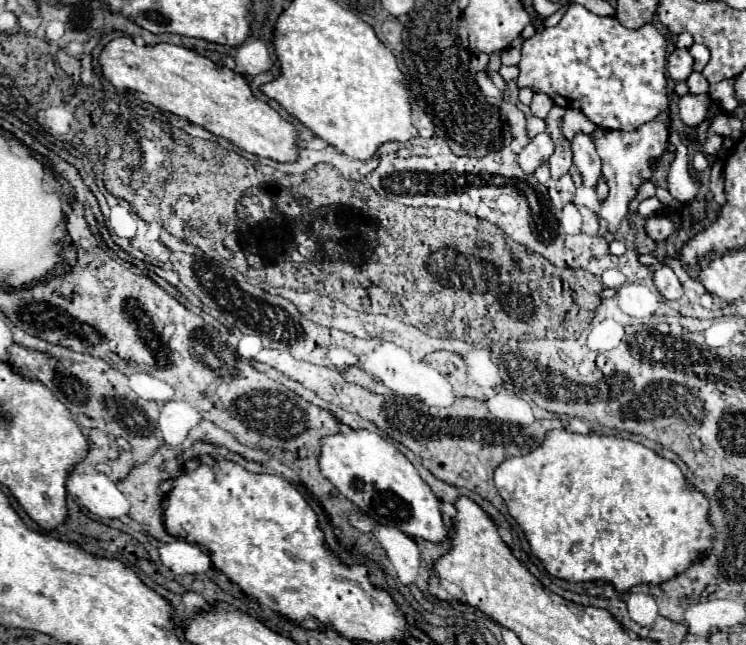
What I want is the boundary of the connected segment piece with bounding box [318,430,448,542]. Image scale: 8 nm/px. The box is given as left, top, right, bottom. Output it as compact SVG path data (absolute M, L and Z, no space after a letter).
M346 430L324 436L320 446L320 472L364 514L378 522L392 522L404 534L428 542L442 542L448 538L438 498L392 442L370 430Z

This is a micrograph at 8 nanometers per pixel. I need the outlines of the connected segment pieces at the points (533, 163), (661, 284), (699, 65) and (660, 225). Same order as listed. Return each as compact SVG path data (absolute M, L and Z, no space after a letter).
M544 132L544 134L538 134L536 138L530 140L530 144L520 152L518 156L518 164L524 172L528 174L534 174L534 170L542 164L548 162L548 158L552 156L554 152L554 144L552 144L552 138Z
M660 266L652 274L656 290L666 298L666 300L678 300L682 296L682 284L678 276L672 272L670 266Z
M692 44L690 54L694 56L694 70L696 72L700 72L706 66L706 62L710 60L710 52L708 52L708 48L704 44Z
M658 214L646 220L646 232L654 238L654 240L666 240L674 230L678 230L676 224L672 224L666 216Z

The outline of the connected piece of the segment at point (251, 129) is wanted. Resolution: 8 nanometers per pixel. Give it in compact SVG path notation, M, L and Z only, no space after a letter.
M118 36L102 48L98 62L102 74L122 94L132 94L142 102L184 116L192 124L228 138L250 154L268 156L278 162L296 160L296 128L280 118L280 114L266 102L258 100L240 74L214 64L210 58L194 50L164 42L138 46L132 36Z

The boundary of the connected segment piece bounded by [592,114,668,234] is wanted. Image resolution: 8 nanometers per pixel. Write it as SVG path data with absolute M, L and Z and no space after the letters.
M660 114L656 120L640 126L638 130L632 130L632 132L596 128L592 138L594 138L596 150L602 158L602 176L606 178L606 182L610 186L610 194L604 200L604 204L600 206L598 216L604 220L606 232L614 234L620 228L620 222L624 220L624 216L628 214L628 204L638 194L640 184L644 180L652 178L650 160L662 156L662 152L666 150L666 144L668 144L668 116Z

